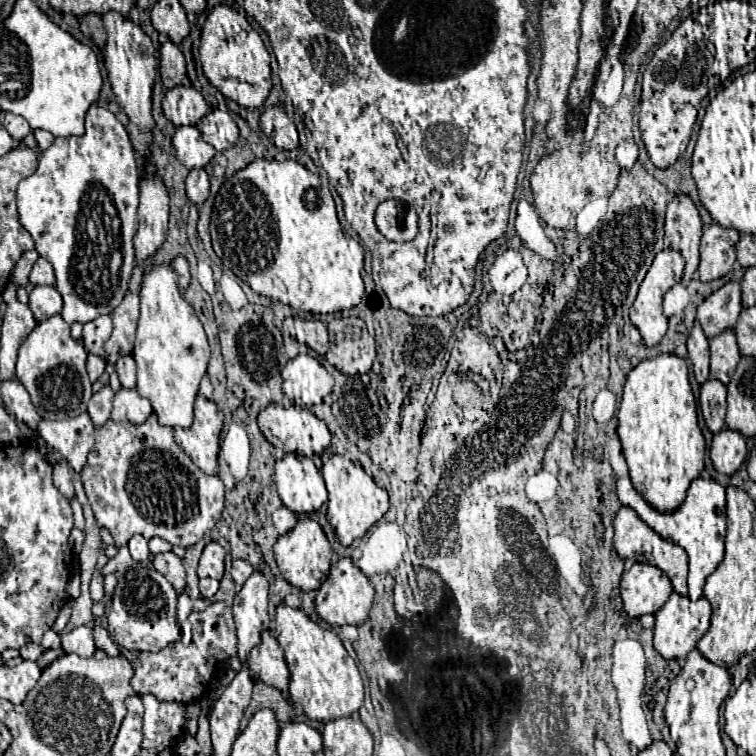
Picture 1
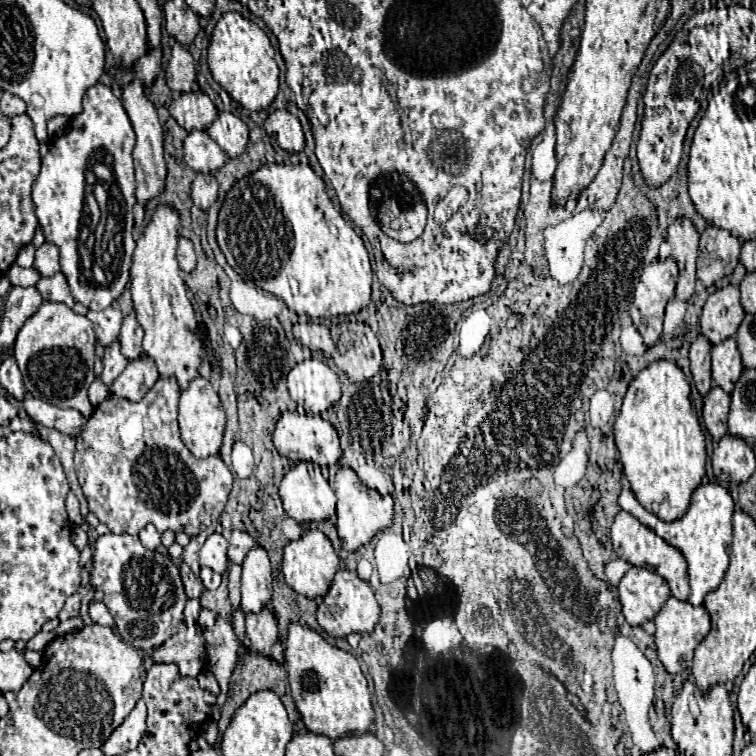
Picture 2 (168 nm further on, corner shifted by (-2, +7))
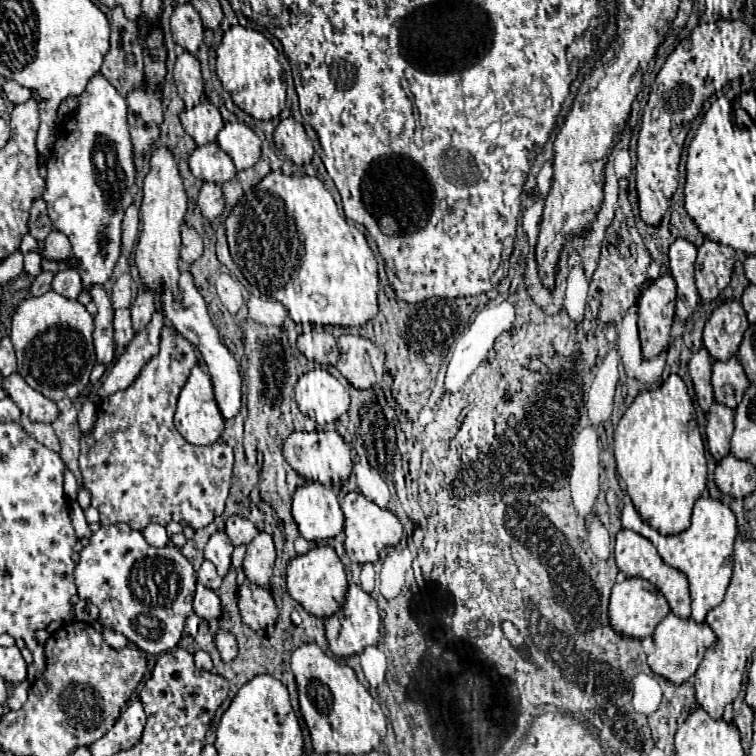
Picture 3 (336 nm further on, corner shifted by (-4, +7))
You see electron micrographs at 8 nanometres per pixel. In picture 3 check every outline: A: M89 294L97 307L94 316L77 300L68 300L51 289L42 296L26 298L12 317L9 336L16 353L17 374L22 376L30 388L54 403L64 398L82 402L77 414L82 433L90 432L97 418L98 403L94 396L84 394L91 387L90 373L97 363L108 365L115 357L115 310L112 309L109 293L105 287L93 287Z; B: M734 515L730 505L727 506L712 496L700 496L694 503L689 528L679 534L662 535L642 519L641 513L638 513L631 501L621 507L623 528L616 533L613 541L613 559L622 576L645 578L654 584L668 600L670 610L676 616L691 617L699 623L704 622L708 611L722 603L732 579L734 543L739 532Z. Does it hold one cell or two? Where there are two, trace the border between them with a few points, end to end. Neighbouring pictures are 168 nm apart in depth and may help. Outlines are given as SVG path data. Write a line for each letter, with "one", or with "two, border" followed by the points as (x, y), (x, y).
A: two, border (93, 316), (92, 345), (97, 362)
B: two, border (623, 527), (643, 535), (667, 563), (676, 567), (685, 576), (689, 589), (691, 616)

